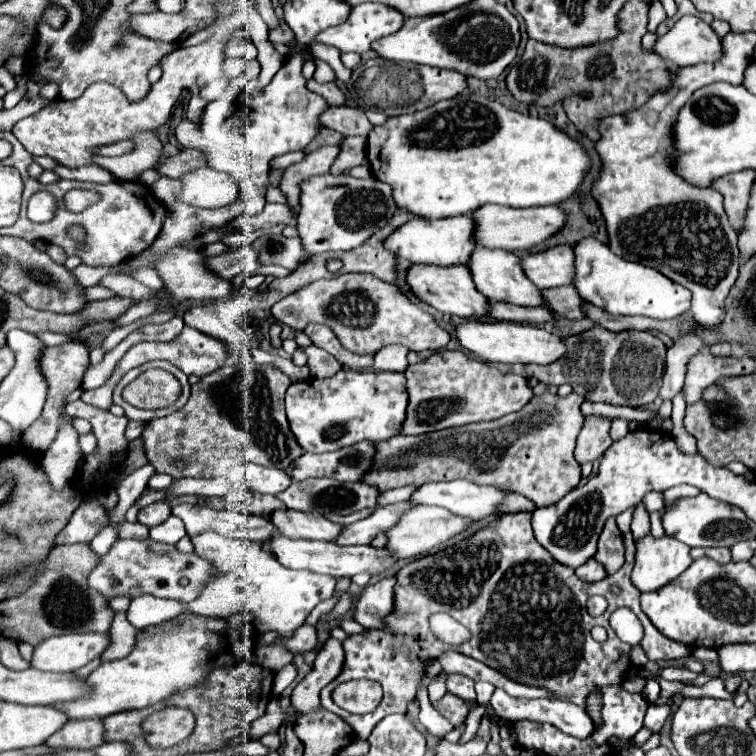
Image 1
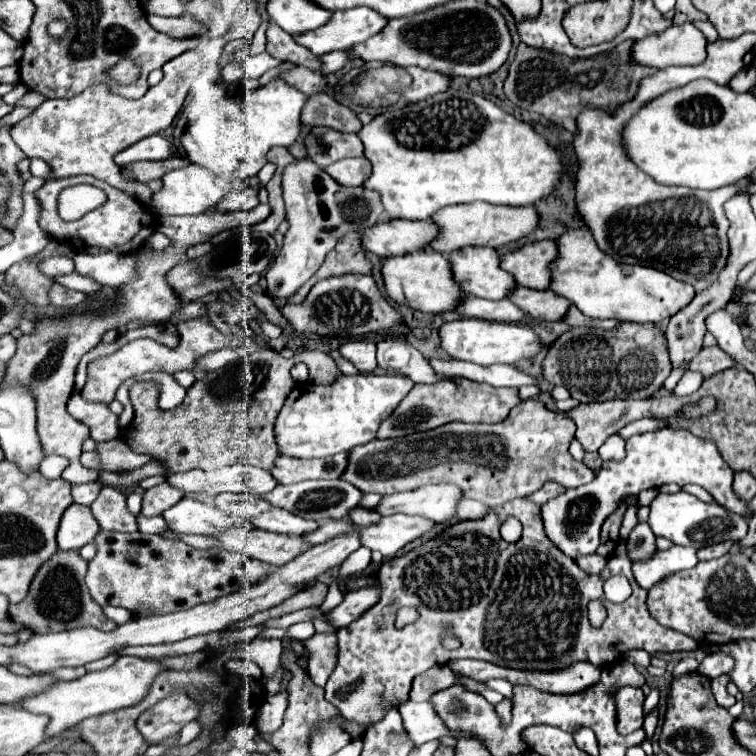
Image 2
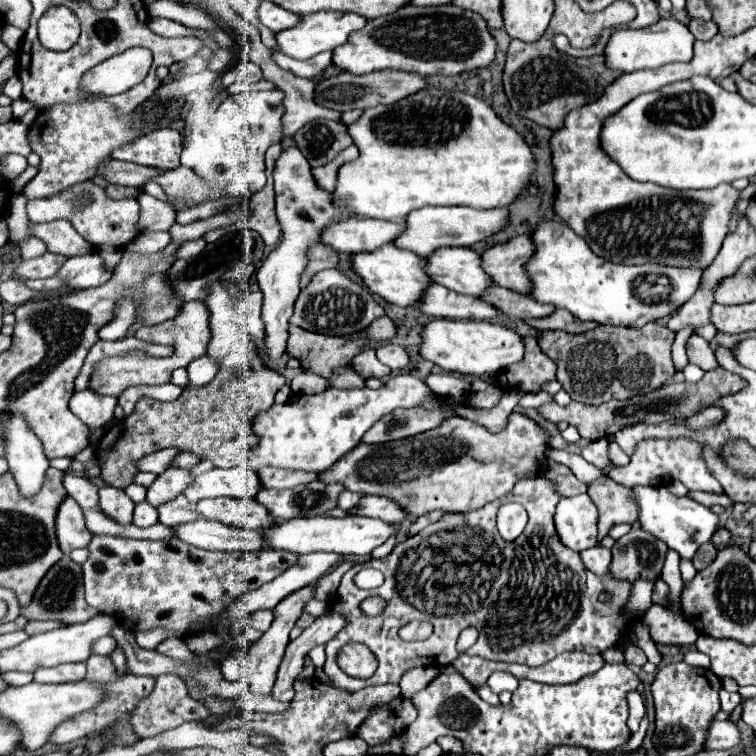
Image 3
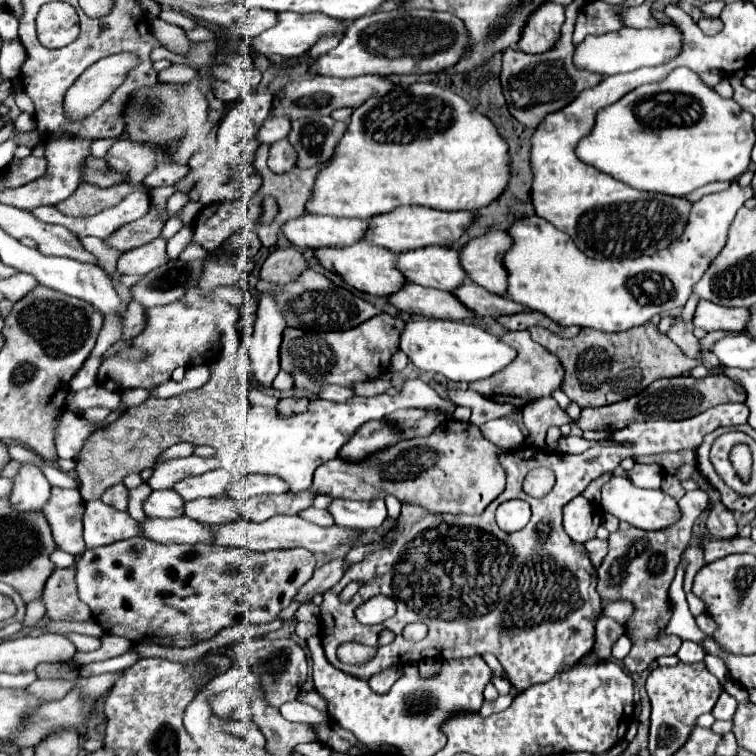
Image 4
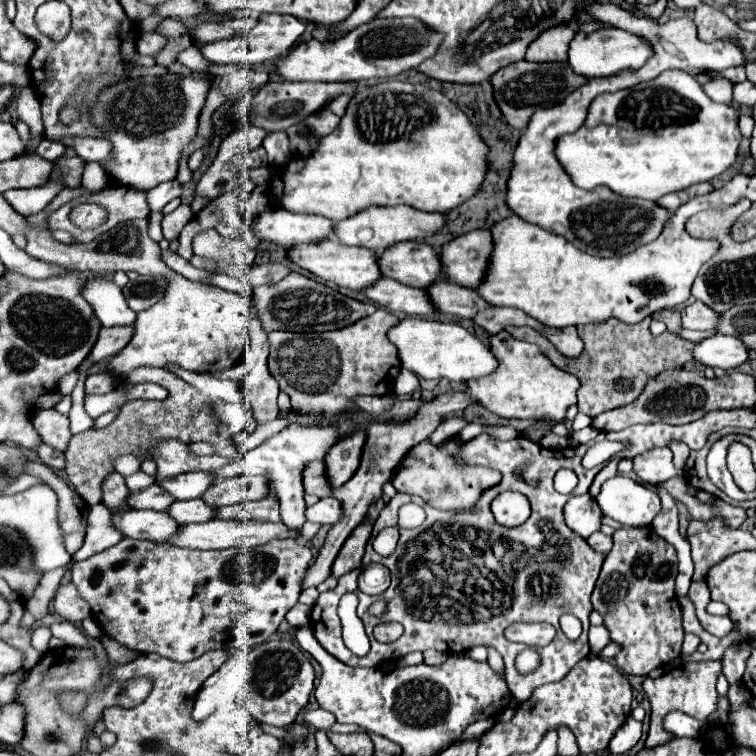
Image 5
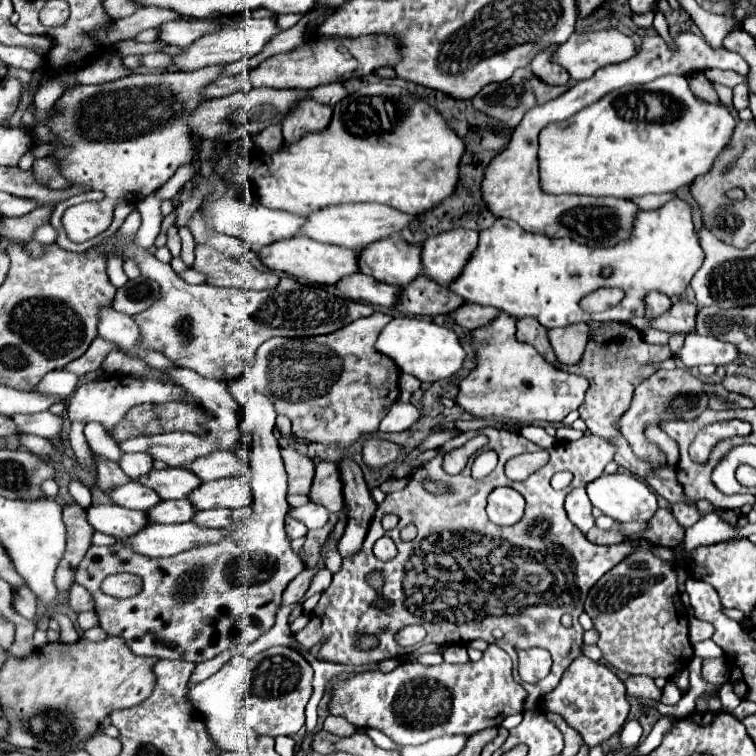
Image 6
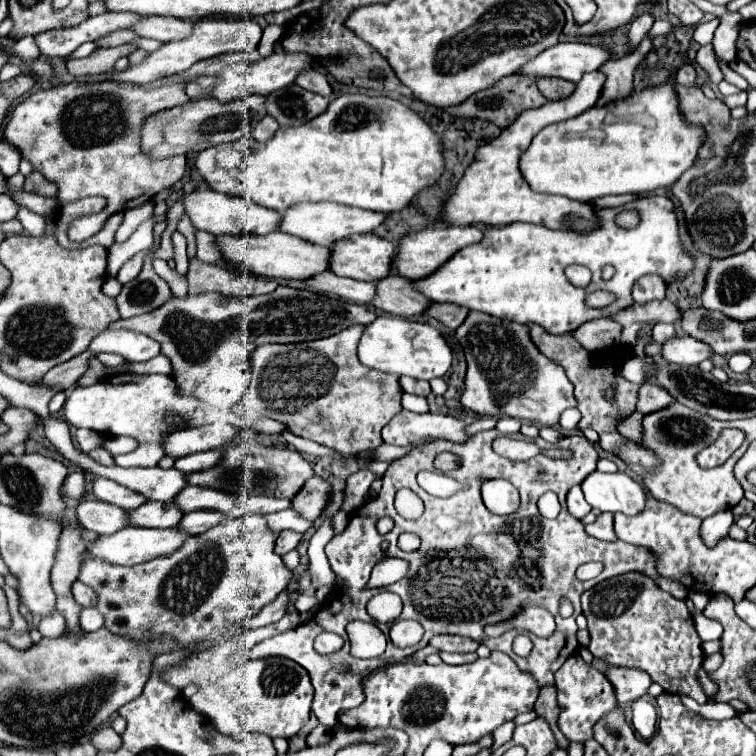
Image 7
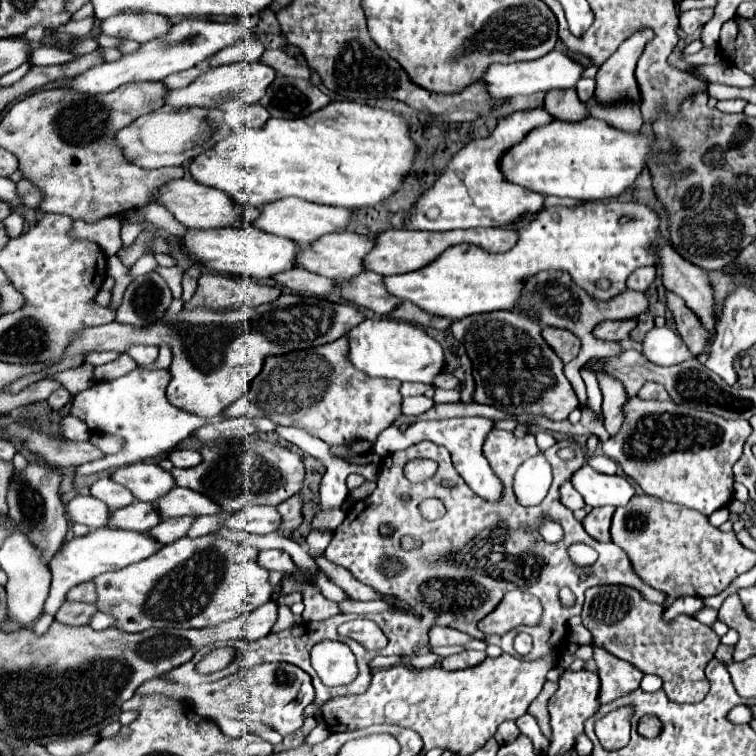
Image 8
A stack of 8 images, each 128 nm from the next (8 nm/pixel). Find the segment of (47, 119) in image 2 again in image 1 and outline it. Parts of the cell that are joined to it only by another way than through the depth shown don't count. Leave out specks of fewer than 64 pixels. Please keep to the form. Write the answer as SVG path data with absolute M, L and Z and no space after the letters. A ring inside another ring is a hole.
M210 42L196 46L176 48L162 60L162 78L152 86L150 94L140 102L128 102L128 98L112 84L92 84L78 100L62 100L42 108L38 114L20 120L12 134L24 144L30 154L52 156L58 164L68 168L92 164L92 148L120 140L130 140L140 130L156 130L166 124L172 108L182 94L182 88L196 84L196 72L206 62Z

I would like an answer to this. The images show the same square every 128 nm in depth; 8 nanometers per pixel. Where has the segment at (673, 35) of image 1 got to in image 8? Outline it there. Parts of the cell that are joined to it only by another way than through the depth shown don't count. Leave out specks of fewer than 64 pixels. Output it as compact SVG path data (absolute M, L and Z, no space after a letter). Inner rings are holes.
M552 50L546 56L530 62L514 62L514 64L492 64L488 68L484 80L488 82L488 92L492 98L512 98L520 94L534 94L540 90L552 90L552 88L574 88L576 82L582 78L584 66L576 60L572 60L568 54L560 50Z

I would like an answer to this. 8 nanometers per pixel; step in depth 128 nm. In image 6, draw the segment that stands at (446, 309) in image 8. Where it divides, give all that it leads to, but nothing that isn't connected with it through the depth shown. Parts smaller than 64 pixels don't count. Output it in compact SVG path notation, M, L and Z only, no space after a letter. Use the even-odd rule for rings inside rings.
M680 198L668 202L660 210L640 210L640 216L636 218L636 228L632 230L632 240L624 242L614 248L588 248L584 244L578 244L570 238L546 238L542 234L532 234L522 230L516 222L508 218L498 218L496 224L488 230L482 230L480 244L476 252L472 254L472 260L466 264L460 280L456 284L450 284L452 292L460 292L466 302L480 304L480 306L494 306L498 310L508 312L514 318L536 318L546 328L560 328L570 326L578 322L590 320L630 320L644 316L644 298L650 292L660 292L666 296L680 296L696 270L704 262L704 250L700 248L694 224L692 224L692 206ZM610 268L610 276L602 276L602 270ZM598 288L620 288L624 290L624 298L618 304L618 312L602 312L602 314L590 314L580 308L580 300L588 296L590 292Z

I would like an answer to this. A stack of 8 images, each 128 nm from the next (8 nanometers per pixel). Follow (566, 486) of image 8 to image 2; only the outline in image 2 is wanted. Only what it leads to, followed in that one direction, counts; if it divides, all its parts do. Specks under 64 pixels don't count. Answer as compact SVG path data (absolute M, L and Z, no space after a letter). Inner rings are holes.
M662 428L628 438L624 460L604 460L602 468L596 474L596 480L580 488L566 490L564 494L548 500L540 508L540 516L544 522L544 532L552 540L552 544L556 544L556 548L562 550L568 558L576 560L578 556L596 552L600 544L600 528L622 500L638 496L642 490L660 488L670 482L678 486L698 484L708 490L712 498L726 510L750 518L752 512L748 508L748 502L734 492L732 480L734 470L722 460L718 448L712 442L700 440L688 430Z

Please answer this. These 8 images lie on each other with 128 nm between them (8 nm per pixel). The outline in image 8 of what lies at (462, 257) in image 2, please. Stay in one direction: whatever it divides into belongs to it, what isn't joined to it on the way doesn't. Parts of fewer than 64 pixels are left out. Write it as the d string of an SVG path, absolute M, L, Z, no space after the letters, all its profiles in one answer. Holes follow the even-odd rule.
M336 232L322 236L312 248L304 248L304 252L300 252L300 264L296 266L306 270L314 268L312 272L334 280L350 280L366 270L364 256L372 246L374 242L364 234Z

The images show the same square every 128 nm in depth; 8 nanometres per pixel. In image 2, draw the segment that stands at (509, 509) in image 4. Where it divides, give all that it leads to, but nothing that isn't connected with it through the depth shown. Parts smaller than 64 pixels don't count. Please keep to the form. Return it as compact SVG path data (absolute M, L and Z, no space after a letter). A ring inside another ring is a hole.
M508 518L508 520L502 524L502 528L500 528L500 534L502 534L504 540L508 540L508 542L516 542L516 540L520 538L520 532L522 532L522 528L520 528L520 522L518 522L516 518Z

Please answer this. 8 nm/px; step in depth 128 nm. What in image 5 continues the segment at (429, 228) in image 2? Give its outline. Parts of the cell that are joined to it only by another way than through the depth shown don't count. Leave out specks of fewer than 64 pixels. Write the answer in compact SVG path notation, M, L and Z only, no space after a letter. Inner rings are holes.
M284 208L268 210L254 222L254 232L268 242L294 248L306 242L326 240L332 234L334 222L316 214L296 214Z

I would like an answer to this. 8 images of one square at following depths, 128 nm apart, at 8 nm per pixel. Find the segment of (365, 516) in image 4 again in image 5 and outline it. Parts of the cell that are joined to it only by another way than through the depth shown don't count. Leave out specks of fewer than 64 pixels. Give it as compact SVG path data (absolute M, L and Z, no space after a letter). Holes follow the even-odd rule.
M322 498L318 504L306 508L306 518L310 522L320 522L320 524L336 524L342 518L342 504L338 498Z

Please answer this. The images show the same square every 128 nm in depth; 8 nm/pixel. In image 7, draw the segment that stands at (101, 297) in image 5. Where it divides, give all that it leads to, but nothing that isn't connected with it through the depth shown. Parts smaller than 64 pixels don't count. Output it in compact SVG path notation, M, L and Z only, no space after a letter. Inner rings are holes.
M108 328L92 340L88 350L94 354L114 352L124 356L126 362L146 362L160 354L160 344L156 344L156 340L140 332Z

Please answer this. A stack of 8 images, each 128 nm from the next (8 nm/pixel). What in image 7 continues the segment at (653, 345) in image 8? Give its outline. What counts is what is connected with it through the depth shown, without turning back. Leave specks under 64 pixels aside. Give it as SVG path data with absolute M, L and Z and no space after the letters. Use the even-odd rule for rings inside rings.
M676 336L676 338L668 338L664 342L664 352L662 354L672 364L696 366L702 360L712 358L714 350L706 342L700 342L692 336Z

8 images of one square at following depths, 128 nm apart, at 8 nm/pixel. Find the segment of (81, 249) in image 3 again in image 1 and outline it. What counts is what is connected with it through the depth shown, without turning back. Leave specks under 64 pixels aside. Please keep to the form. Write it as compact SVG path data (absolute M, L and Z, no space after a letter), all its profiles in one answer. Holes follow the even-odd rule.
M70 190L70 192L64 196L64 202L66 202L66 208L68 208L68 210L80 212L80 210L84 210L88 204L96 202L96 194L94 194L94 192L88 192L88 190Z

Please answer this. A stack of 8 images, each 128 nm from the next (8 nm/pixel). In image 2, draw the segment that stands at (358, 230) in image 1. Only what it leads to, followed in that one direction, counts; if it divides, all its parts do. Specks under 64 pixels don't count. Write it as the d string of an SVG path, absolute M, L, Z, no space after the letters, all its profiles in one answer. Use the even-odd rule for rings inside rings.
M306 158L284 170L282 188L290 230L284 236L278 258L266 272L268 296L290 296L320 268L326 254L338 244L340 238L348 232L358 232L388 220L376 190L364 186L342 186Z

